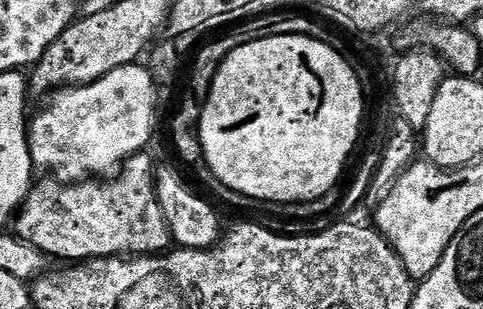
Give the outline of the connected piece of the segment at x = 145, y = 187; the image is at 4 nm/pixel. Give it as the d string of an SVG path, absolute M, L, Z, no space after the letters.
M143 150L127 158L120 174L113 178L91 178L77 184L31 187L29 196L18 209L16 217L16 235L24 242L36 246L48 258L54 256L62 262L85 262L87 260L105 260L110 256L133 258L136 256L157 256L171 247L172 241L164 210L160 210L158 186L156 183L156 163Z

